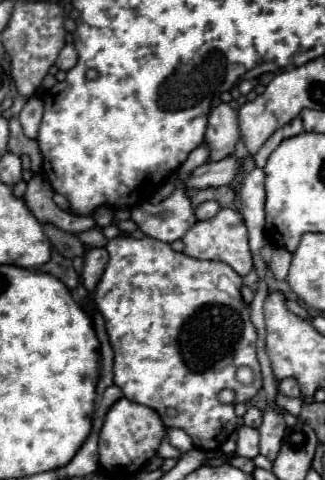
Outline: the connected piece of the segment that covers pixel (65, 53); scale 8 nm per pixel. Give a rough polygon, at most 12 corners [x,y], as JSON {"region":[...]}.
{"region":[[73,45],[61,49],[55,65],[61,71],[77,65]]}

